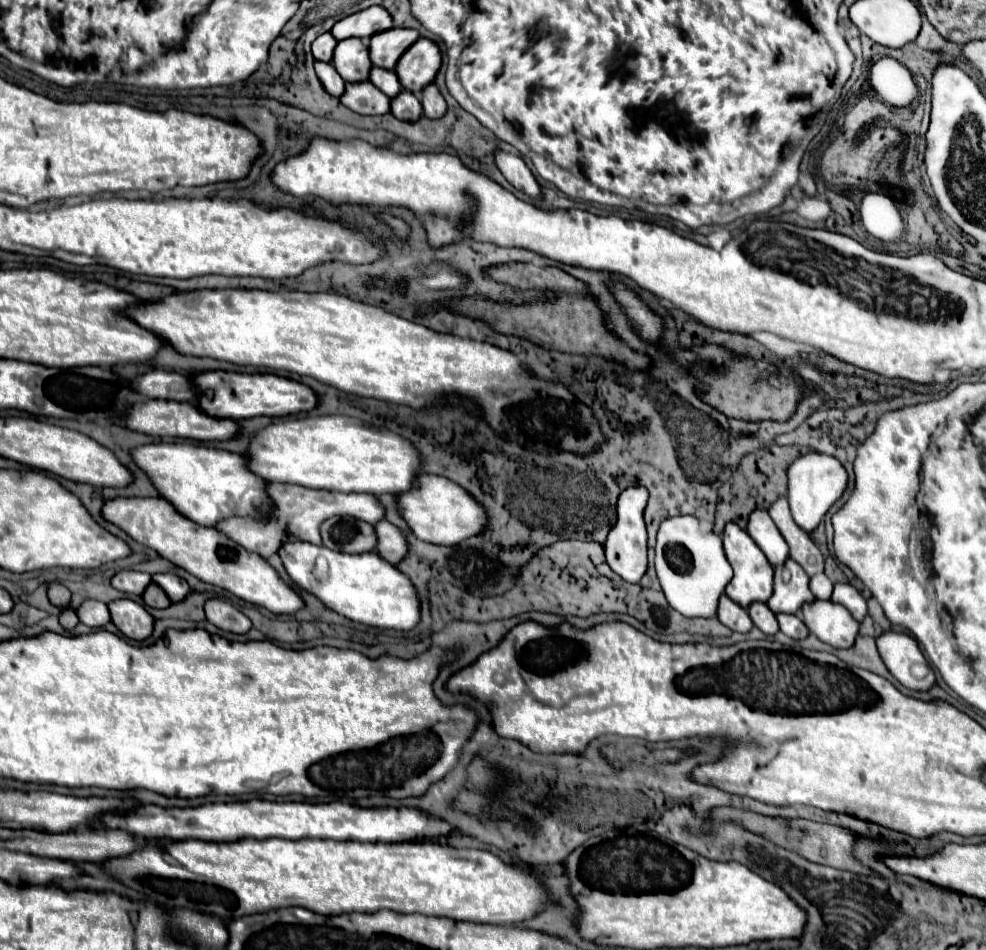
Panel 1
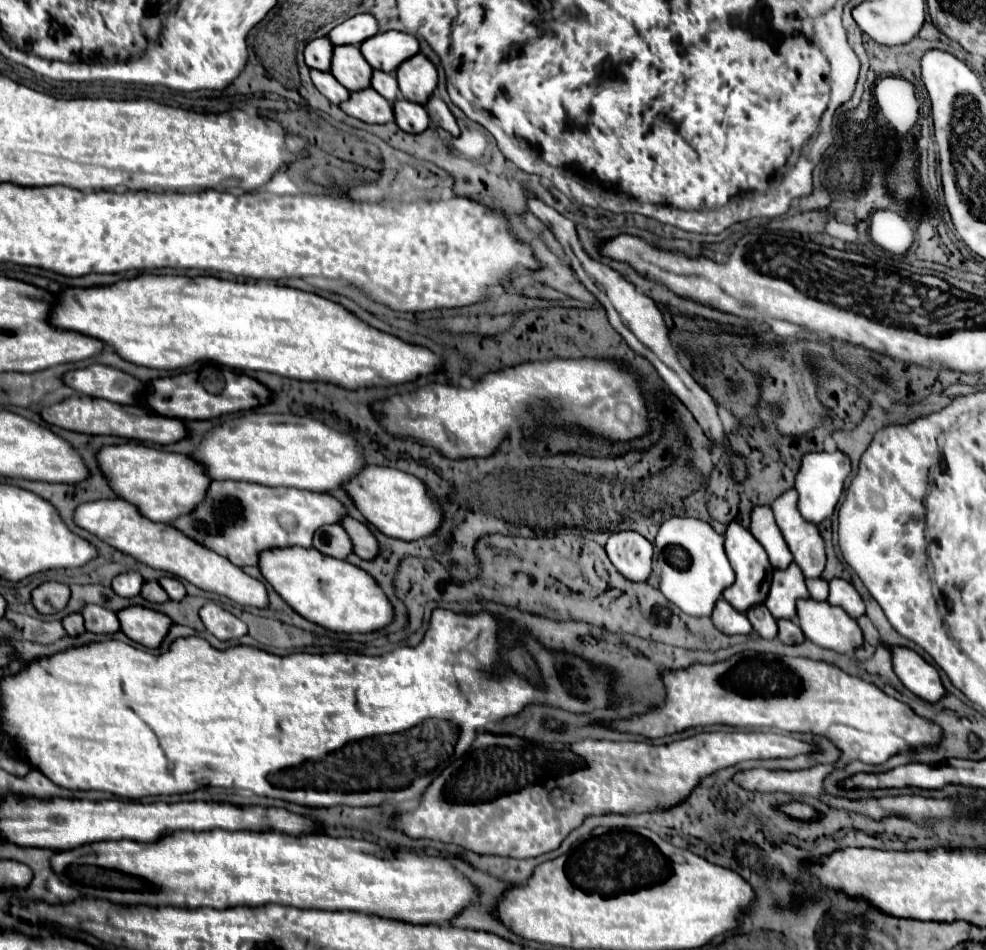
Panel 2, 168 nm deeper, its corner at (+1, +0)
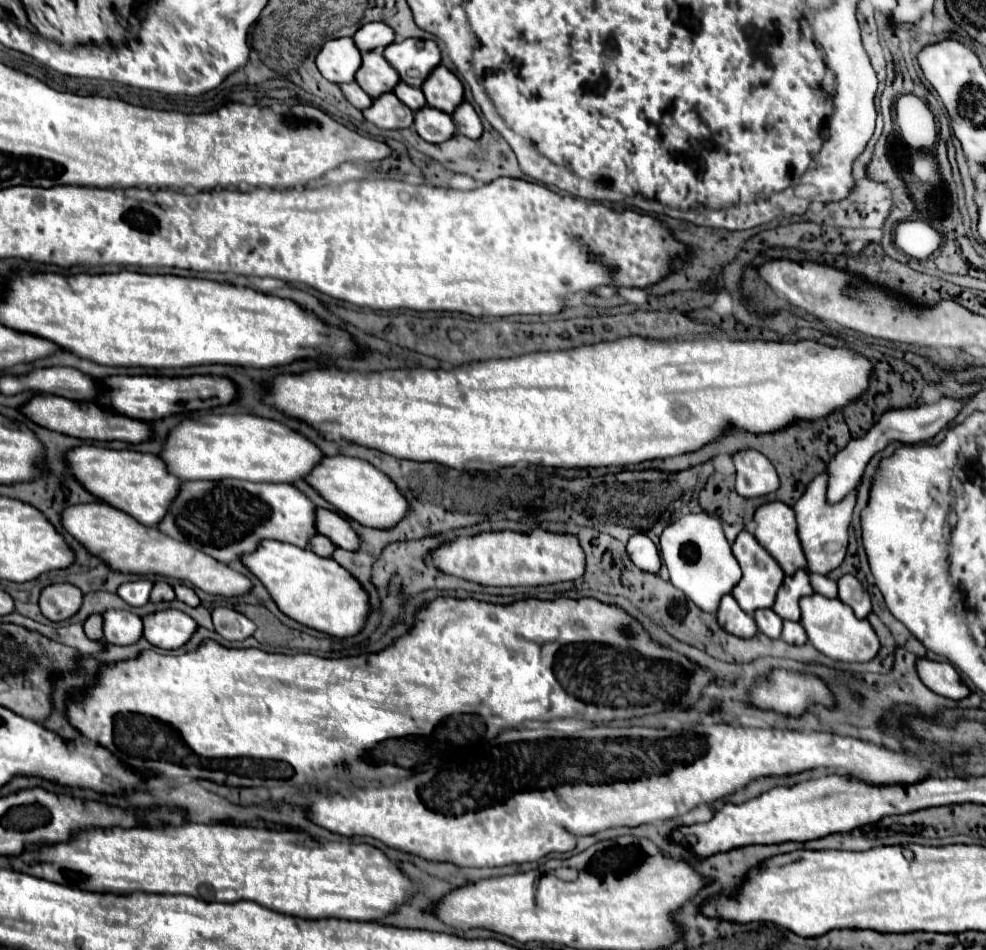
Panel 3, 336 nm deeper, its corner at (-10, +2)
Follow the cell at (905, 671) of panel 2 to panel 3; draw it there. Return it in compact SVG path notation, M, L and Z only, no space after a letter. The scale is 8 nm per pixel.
M919 659L917 671L919 671L919 679L923 679L923 683L927 683L927 687L931 687L931 691L935 691L937 695L943 695L955 701L969 695L967 685L961 681L959 673L951 663Z

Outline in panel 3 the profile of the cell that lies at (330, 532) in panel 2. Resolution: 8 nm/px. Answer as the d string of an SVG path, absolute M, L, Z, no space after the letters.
M313 535L311 537L311 543L309 543L309 549L317 555L323 555L323 557L331 557L333 551L337 549L335 543L331 543L331 539L323 539L323 535Z

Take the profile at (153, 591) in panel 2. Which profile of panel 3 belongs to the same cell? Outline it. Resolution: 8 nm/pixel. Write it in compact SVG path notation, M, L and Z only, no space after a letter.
M157 581L153 591L151 591L151 601L153 603L159 603L159 601L173 601L175 599L175 593L173 593L173 587L165 581Z

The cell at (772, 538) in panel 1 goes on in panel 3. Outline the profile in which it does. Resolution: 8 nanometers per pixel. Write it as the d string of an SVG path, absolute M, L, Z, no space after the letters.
M769 501L755 511L755 537L779 561L785 575L805 569L807 561L797 537L795 513L785 503Z

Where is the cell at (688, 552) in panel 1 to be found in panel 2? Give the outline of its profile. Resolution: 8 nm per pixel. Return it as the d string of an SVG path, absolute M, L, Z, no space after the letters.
M672 517L660 525L654 541L662 567L660 591L692 617L710 617L722 591L734 583L734 571L724 553L724 537L710 523L694 517Z

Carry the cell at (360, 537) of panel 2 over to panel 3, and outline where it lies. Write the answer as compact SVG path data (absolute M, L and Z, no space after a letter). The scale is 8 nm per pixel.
M317 509L317 531L321 535L327 535L341 549L347 549L347 551L359 549L357 531L351 527L351 521L337 511Z

